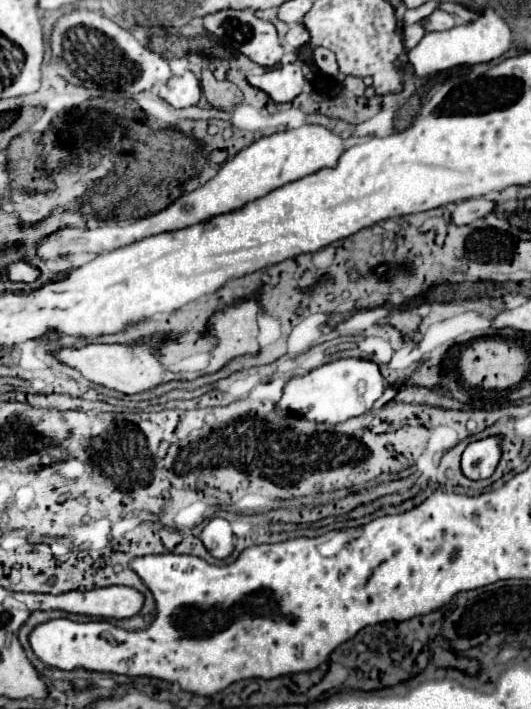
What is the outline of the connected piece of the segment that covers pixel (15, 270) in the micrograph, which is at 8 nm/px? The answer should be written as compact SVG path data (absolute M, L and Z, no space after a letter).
M18 261L18 263L12 263L8 267L8 277L12 281L22 281L22 283L32 283L34 279L38 279L40 271L36 267L32 267L30 263L26 261Z

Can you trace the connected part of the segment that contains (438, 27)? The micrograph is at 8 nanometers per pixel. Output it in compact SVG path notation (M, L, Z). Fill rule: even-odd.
M440 9L432 11L428 17L422 19L422 27L430 33L430 31L446 31L446 29L452 29L456 25L456 19L454 15L450 13L444 13Z

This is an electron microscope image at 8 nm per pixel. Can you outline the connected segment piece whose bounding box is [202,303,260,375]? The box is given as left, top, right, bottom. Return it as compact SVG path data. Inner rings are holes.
M240 303L240 307L232 307L232 311L224 311L224 315L216 315L216 319L212 319L212 331L216 331L216 337L220 339L218 345L212 351L210 357L210 365L204 369L202 375L210 375L216 373L220 369L224 369L224 365L240 355L256 355L260 351L260 345L256 341L258 337L258 325L256 325L256 315L260 311L256 311L256 303Z

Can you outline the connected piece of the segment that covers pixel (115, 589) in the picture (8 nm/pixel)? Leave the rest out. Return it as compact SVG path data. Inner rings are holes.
M112 585L92 591L68 591L60 595L38 595L42 611L58 609L78 615L96 615L108 619L126 619L140 613L144 595L132 587Z

